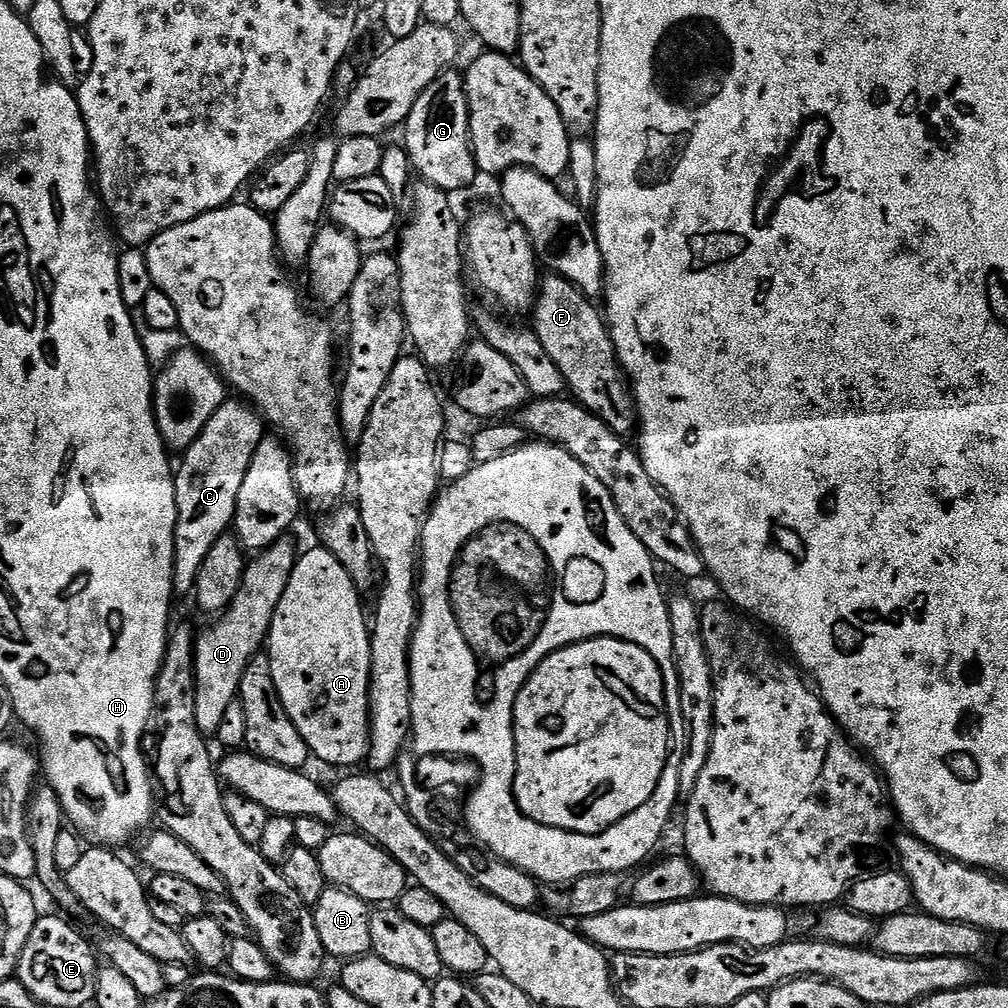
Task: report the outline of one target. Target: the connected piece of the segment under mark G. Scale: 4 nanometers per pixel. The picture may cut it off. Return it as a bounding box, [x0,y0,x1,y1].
[402,70,478,194]

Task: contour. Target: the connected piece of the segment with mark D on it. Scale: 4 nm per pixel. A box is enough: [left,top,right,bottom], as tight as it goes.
[194,538,298,734]

